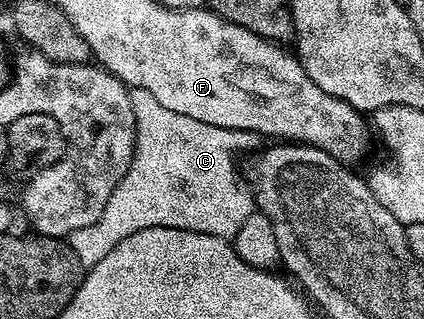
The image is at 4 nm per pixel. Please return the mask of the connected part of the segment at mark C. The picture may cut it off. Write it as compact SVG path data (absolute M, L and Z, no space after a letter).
M130 88L130 101L132 114L136 118L136 146L132 166L128 166L128 174L124 174L116 190L112 190L112 198L108 198L104 214L100 214L100 218L96 218L92 226L84 226L70 233L70 248L82 259L83 265L92 266L100 262L104 254L112 254L112 250L116 250L116 246L120 246L124 238L156 226L183 228L233 241L244 222L247 222L248 216L256 211L254 192L246 183L245 175L240 171L240 164L234 161L234 156L241 152L253 153L260 144L258 133L196 122L196 118L188 118L188 114L176 114L176 110L160 106L160 102L156 102L156 98L152 98L152 94L148 94L148 90L143 88Z

